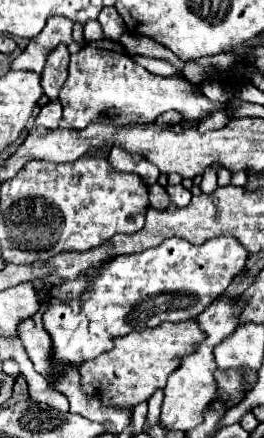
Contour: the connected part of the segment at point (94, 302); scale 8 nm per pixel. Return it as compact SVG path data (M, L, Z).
M220 236L202 246L192 246L182 238L170 238L142 254L116 256L88 282L86 292L78 300L70 300L70 304L50 300L46 304L42 322L50 334L54 356L48 376L50 386L54 386L54 378L68 366L78 368L88 358L114 348L114 338L156 328L162 322L176 324L196 318L224 294L234 276L244 270L246 258L246 248L234 236Z

